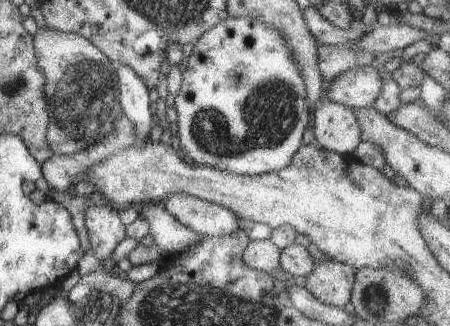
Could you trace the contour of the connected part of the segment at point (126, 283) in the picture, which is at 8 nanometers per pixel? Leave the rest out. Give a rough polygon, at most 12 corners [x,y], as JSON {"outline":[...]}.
{"outline":[[100,267],[79,277],[66,292],[72,303],[93,290],[115,295],[120,305],[135,283],[111,276]]}

